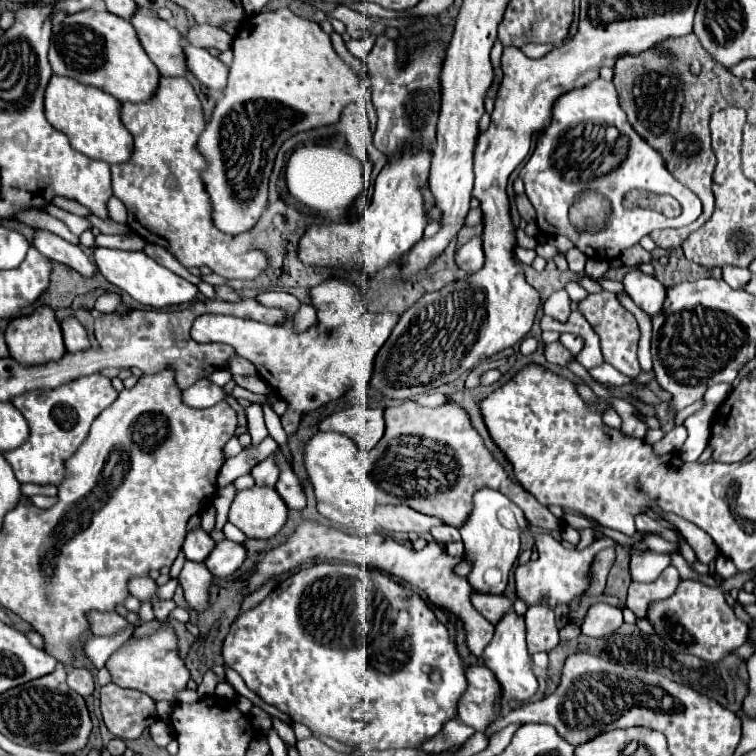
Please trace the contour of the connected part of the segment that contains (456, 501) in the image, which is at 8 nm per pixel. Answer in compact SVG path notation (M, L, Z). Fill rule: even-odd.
M403 401L401 405L387 407L385 409L385 435L375 445L375 449L369 451L369 459L373 463L373 481L379 487L377 491L379 503L405 503L407 507L419 513L433 515L453 527L461 527L471 511L473 493L481 487L493 487L493 489L501 489L503 494L522 509L529 525L541 527L547 531L553 531L561 525L561 521L545 505L541 505L518 482L509 479L503 465L493 457L493 453L485 447L483 437L471 425L469 413L457 403L449 403L443 407L423 407L417 401Z

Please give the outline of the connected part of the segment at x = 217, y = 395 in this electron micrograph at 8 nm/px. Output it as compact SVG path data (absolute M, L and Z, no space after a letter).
M205 379L205 381L197 381L197 385L191 385L189 389L185 389L183 393L183 401L189 405L189 407L197 407L197 409L205 409L205 407L211 407L219 401L225 399L225 389L215 385L213 381Z

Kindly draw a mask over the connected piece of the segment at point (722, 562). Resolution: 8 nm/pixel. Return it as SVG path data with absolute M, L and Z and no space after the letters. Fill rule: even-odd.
M719 555L715 565L717 565L717 573L719 573L721 577L725 577L725 579L729 579L731 575L735 575L735 573L737 573L737 569L735 569L733 561L729 561L729 557L725 557L725 555Z

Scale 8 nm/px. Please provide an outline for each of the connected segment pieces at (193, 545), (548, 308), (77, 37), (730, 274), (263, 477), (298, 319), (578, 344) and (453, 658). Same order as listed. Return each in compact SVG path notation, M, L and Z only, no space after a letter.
M201 527L187 533L187 537L183 541L185 557L189 561L197 561L197 563L203 563L209 557L209 553L213 551L213 547L215 547L215 541Z
M555 291L549 295L549 299L543 303L545 315L551 315L555 319L567 319L571 309L569 309L569 295L565 291Z
M79 11L67 15L61 25L53 27L49 63L55 75L71 77L83 85L97 87L121 103L145 103L157 93L159 71L143 53L137 33L127 19L111 15L109 11Z
M723 267L723 279L729 283L729 287L735 287L735 289L743 289L747 285L747 281L751 279L751 271L749 269L741 269L741 267Z
M267 457L267 459L261 461L257 467L253 467L251 475L253 475L253 479L255 479L255 485L275 487L277 477L279 477L279 467L275 465L275 459L273 459L273 457Z
M301 305L299 313L295 315L295 329L297 331L303 331L307 329L309 325L313 325L317 321L317 311L313 305Z
M563 333L559 341L571 351L571 355L577 355L581 351L581 347L583 347L583 339L577 337L577 335L571 335L571 333Z
M317 563L313 567L307 567L295 575L291 575L287 581L279 583L255 609L243 613L233 625L229 635L223 643L223 659L225 663L235 669L245 685L257 693L265 703L273 705L281 713L289 715L293 721L303 723L311 729L313 735L323 735L337 739L347 745L355 745L357 749L369 753L375 749L405 749L405 747L421 747L425 741L433 739L447 721L457 719L457 701L465 693L467 685L467 665L463 663L455 641L451 641L447 627L435 617L433 609L417 595L413 593L405 583L395 581L391 575L381 573L379 569L361 569L359 565L349 563Z

